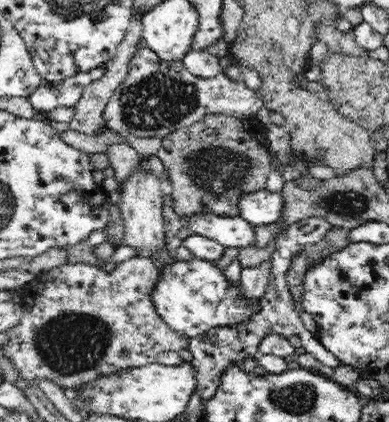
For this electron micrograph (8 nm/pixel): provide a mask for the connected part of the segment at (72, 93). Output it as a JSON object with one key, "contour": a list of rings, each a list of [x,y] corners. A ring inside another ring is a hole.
{"contour":[[[106,65],[94,66],[85,73],[77,73],[73,77],[57,81],[55,83],[44,82],[37,87],[28,97],[33,109],[36,109],[40,116],[55,109],[56,107],[73,107],[79,99],[85,87],[99,79],[105,73]]]}

